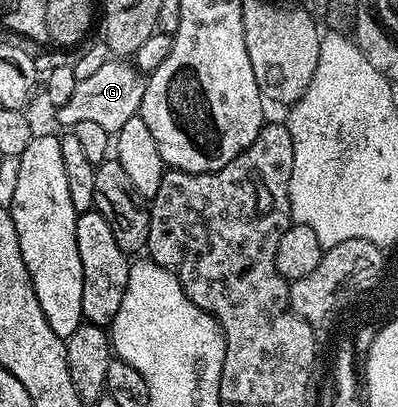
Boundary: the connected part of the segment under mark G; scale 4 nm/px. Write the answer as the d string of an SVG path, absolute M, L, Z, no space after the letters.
M108 60L87 80L78 82L75 92L71 92L71 100L56 107L55 114L65 128L91 120L111 136L116 135L117 130L127 124L127 120L138 117L146 81L146 75L132 61Z

